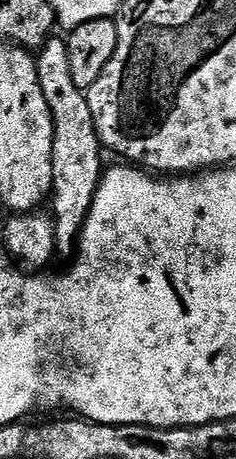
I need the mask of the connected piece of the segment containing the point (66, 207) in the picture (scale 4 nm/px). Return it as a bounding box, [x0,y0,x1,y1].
[38,37,105,256]

